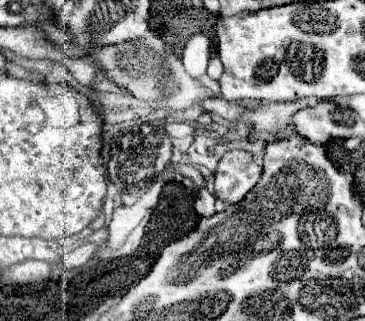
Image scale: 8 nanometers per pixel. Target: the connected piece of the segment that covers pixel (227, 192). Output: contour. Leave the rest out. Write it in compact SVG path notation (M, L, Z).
M231 150L219 160L215 172L215 196L225 204L237 204L259 182L261 166L245 150Z

